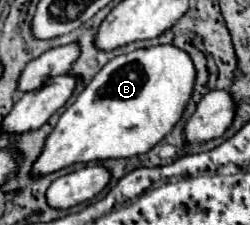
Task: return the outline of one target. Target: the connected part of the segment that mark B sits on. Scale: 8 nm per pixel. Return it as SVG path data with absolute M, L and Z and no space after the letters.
M151 46L115 56L61 114L57 126L47 136L39 160L31 168L31 176L47 176L79 162L131 158L149 152L181 118L193 94L193 82L193 62L175 46Z

